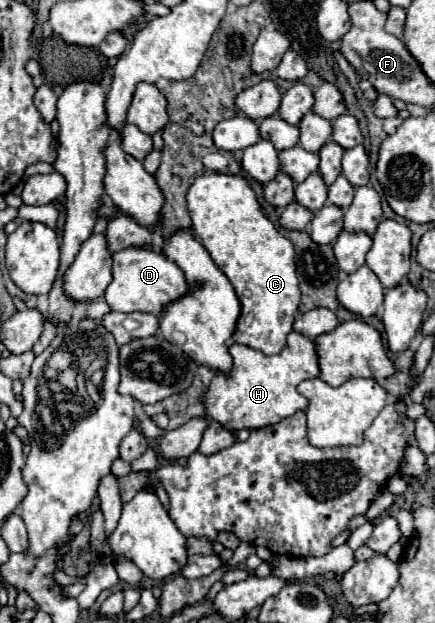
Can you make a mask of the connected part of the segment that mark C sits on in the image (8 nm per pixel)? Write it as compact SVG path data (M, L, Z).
M205 173L197 177L189 187L187 207L195 237L239 295L241 319L233 339L265 355L281 353L301 303L293 241L283 237L263 215L255 191L241 175Z

